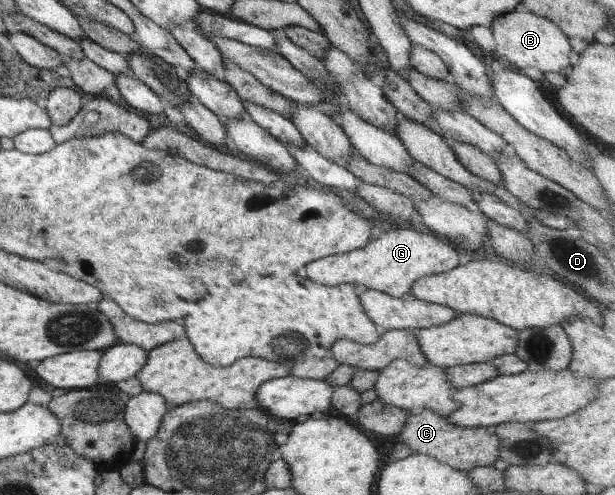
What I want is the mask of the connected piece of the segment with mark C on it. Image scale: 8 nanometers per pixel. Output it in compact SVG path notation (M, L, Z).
M429 410L411 413L405 427L397 433L397 438L398 443L411 448L411 455L429 455L459 470L469 471L474 467L491 466L499 459L499 438L493 434L493 428L455 426L447 418Z

